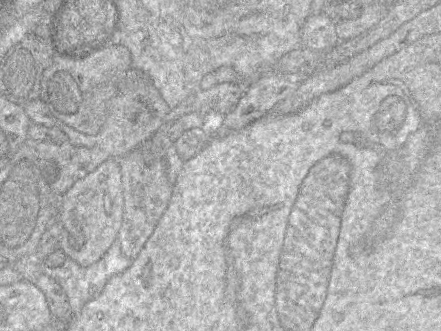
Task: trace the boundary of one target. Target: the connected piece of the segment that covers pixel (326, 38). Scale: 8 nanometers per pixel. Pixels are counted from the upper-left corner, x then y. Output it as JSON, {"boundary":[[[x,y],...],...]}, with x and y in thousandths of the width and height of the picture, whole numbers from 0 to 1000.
{"boundary":[[[732,36],[703,42],[680,103],[685,139],[710,151],[744,154],[771,127],[762,73]]]}

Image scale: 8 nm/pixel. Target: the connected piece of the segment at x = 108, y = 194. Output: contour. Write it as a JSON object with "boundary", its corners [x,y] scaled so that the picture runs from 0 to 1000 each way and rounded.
{"boundary":[[[245,477],[213,520],[186,523],[161,568],[141,589],[132,644],[111,683],[111,695],[132,731],[132,749],[147,770],[186,807],[200,807],[220,792],[240,764],[277,680],[281,644],[281,598],[277,580],[274,511],[270,480]]]}

